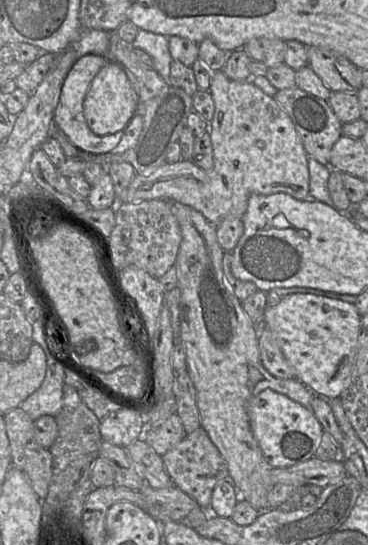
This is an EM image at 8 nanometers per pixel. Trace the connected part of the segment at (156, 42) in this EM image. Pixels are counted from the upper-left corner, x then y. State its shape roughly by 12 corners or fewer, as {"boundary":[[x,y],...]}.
{"boundary":[[139,30],[131,46],[147,52],[168,81],[169,37]]}

